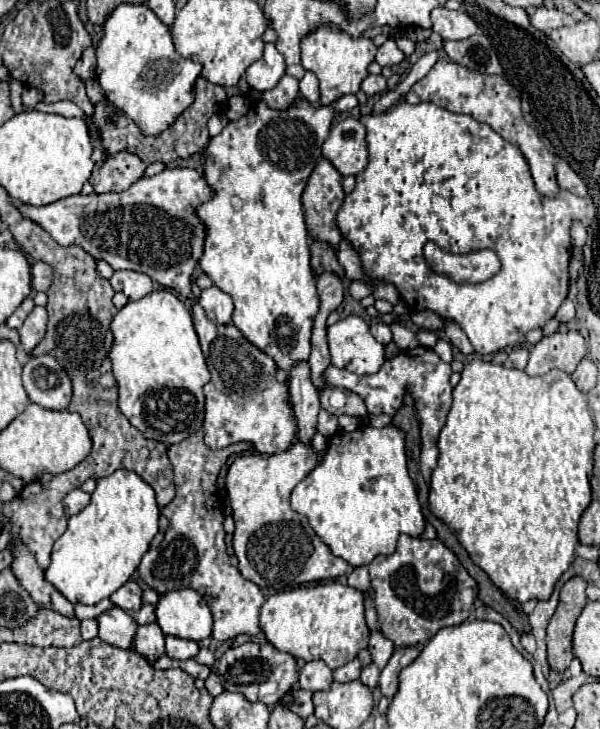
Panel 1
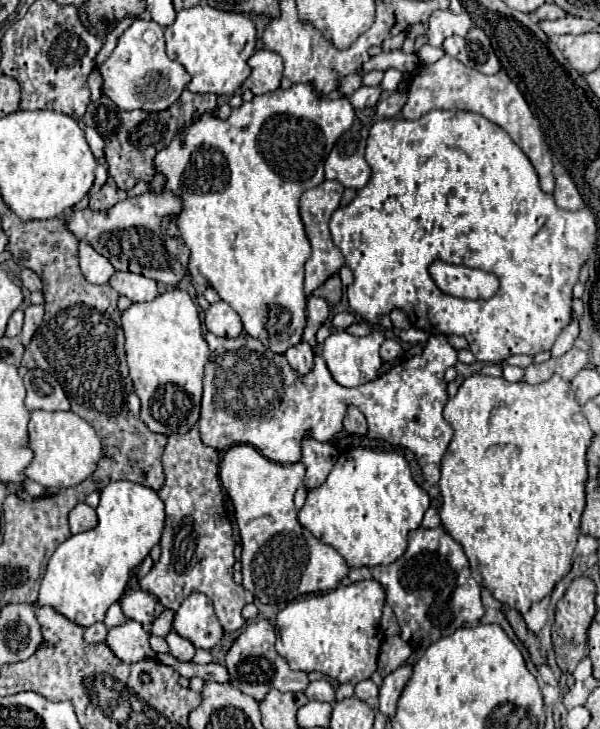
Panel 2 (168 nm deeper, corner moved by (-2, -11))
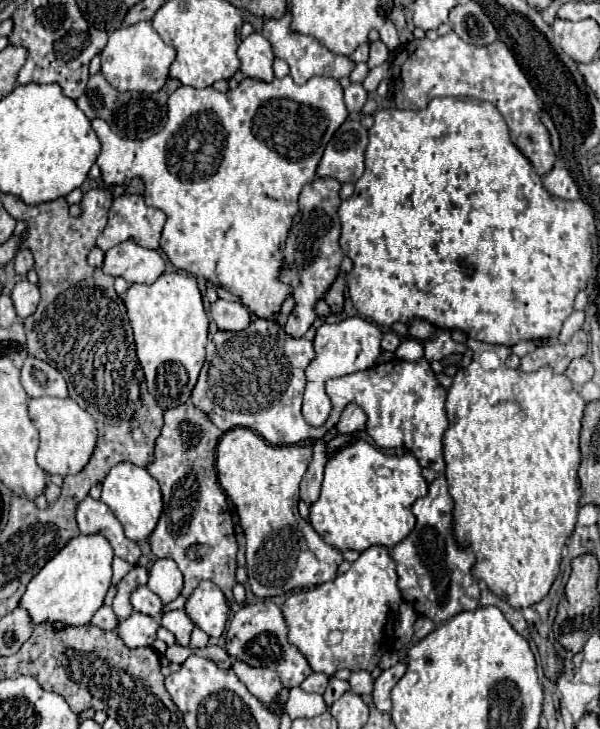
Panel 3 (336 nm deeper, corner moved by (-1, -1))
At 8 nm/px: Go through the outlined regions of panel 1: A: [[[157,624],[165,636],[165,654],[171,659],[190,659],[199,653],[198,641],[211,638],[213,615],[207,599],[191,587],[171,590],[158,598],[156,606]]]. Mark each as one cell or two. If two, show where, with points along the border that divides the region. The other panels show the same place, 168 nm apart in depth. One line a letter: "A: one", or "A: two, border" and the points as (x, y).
A: two, border (165, 636), (172, 634), (182, 638), (190, 638), (197, 642)

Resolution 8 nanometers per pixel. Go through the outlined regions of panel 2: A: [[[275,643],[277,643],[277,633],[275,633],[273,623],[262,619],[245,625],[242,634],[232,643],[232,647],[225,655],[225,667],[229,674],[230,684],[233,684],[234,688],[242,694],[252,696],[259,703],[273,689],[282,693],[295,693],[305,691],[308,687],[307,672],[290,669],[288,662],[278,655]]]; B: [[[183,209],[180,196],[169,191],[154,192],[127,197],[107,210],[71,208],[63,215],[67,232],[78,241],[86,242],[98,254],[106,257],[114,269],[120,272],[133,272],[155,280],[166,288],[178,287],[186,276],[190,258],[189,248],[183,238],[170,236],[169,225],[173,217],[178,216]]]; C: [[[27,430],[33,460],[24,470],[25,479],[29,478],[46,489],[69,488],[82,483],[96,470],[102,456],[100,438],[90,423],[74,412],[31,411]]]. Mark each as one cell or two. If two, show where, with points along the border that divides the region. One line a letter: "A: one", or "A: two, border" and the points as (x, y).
A: one
B: one
C: one

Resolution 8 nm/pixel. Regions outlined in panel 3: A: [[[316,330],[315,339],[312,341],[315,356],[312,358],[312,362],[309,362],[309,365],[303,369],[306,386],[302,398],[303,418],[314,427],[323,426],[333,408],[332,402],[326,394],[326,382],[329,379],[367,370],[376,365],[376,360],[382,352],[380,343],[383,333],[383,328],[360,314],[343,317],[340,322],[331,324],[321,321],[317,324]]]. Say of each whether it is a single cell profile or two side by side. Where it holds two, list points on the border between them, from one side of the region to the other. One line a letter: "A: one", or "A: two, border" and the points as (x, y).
A: one

